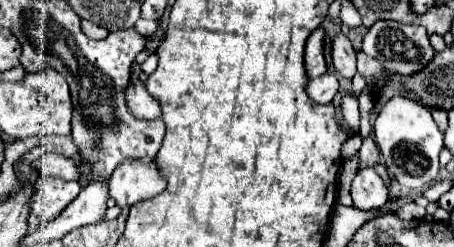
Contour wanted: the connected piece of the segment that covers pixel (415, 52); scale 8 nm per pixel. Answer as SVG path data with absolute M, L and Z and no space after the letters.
M380 20L374 22L366 36L364 36L364 44L362 50L376 58L386 70L390 72L398 72L398 74L414 74L420 68L424 68L432 56L434 56L434 48L428 42L428 32L424 30L424 26L414 26L414 24L402 24L402 22L388 22L388 20Z

